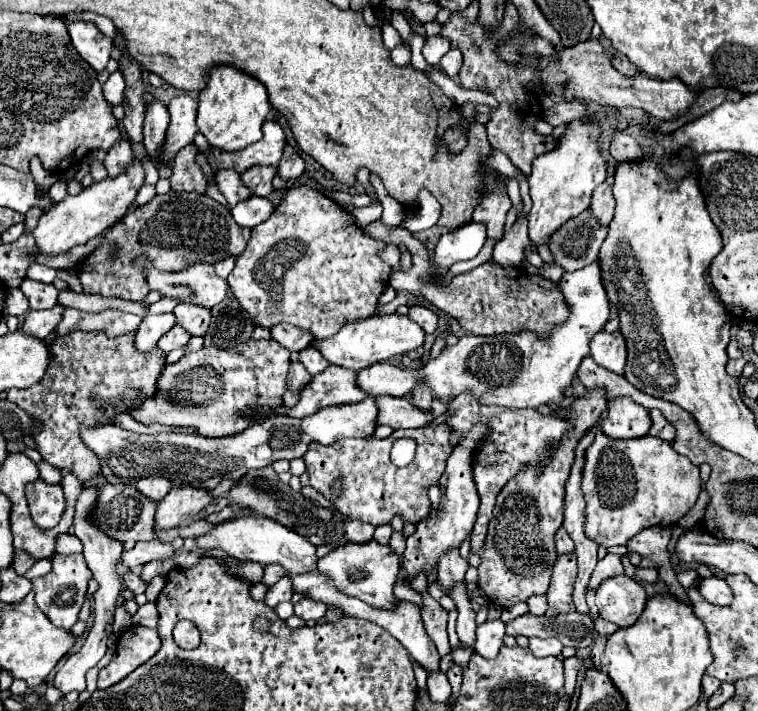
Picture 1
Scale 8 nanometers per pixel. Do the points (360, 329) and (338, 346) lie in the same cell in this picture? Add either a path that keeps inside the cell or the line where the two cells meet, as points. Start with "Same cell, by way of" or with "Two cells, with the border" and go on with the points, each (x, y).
Same cell, by way of (347, 345)

